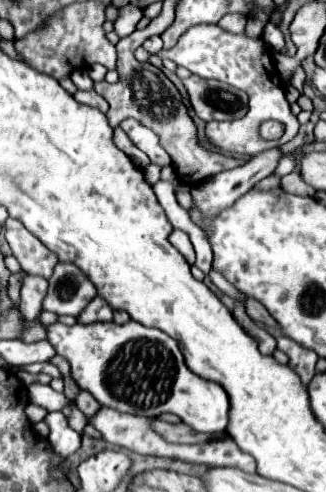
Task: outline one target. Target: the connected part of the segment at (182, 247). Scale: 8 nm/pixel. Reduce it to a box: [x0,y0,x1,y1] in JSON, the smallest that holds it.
[169,231,195,263]

